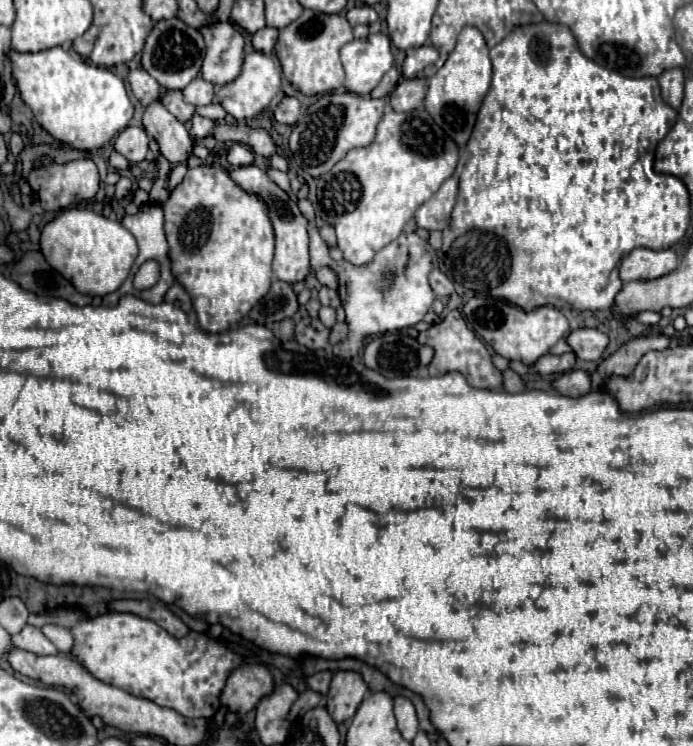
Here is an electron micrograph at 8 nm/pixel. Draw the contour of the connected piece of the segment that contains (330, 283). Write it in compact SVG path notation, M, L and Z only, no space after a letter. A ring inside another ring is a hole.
M322 267L322 269L318 269L316 277L318 277L318 281L320 281L322 285L326 285L326 287L330 287L330 289L336 289L336 287L338 287L336 273L334 273L330 267Z

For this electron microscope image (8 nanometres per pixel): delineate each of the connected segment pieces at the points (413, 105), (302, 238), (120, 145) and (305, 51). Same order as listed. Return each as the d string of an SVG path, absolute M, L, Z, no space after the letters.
M400 79L390 93L390 105L394 111L414 111L422 105L428 91L426 79Z
M246 165L246 167L236 167L230 171L232 175L232 181L256 195L258 199L262 199L268 207L268 215L272 219L272 227L274 227L274 239L276 239L276 253L274 253L274 275L280 279L280 281L288 281L288 283L296 283L296 281L302 281L308 277L310 273L310 257L308 257L308 221L306 217L300 213L298 205L294 199L288 197L286 191L282 191L260 167L256 165Z
M126 127L114 141L114 149L122 153L130 163L138 163L146 157L148 151L148 135L144 127Z
M304 9L304 13L280 31L276 41L276 55L280 59L284 77L302 93L318 95L332 93L344 83L344 67L340 63L340 47L352 41L352 27L344 15L326 15Z

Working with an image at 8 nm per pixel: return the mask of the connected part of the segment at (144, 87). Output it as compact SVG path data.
M132 69L128 73L128 81L132 87L132 93L142 105L150 105L152 101L160 99L160 85L156 79L152 79L144 69Z

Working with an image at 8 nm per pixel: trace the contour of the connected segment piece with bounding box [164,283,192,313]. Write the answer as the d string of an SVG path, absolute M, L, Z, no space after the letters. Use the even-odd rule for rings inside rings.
M174 283L174 285L166 291L164 301L168 301L168 303L176 303L176 307L180 307L180 309L186 311L186 313L190 313L190 309L192 309L190 297L188 297L186 289L184 289L180 283Z

